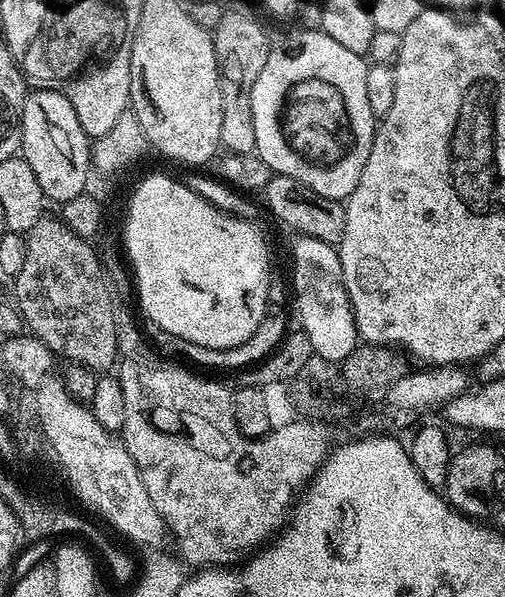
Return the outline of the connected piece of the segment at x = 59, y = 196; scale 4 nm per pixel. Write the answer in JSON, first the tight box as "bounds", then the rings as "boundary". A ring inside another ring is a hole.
{"bounds":[21,89,93,204],"boundary":[[[32,89],[23,105],[21,132],[21,156],[33,168],[44,199],[51,201],[52,198],[56,204],[62,204],[88,189],[87,177],[93,174],[92,143],[81,128],[81,120],[77,120],[77,112],[73,112],[73,104],[61,92]]]}

